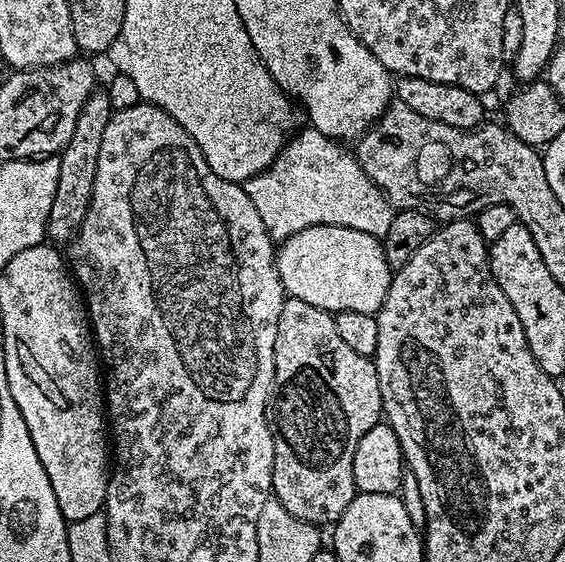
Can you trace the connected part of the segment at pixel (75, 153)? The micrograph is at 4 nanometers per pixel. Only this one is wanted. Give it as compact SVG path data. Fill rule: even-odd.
M97 89L93 91L78 115L74 132L71 133L63 150L59 152L58 186L54 193L54 202L50 207L50 217L47 219L45 231L47 238L55 244L62 245L69 242L89 211L99 150L102 149L103 134L106 131L106 125L109 124L112 112L107 90Z

